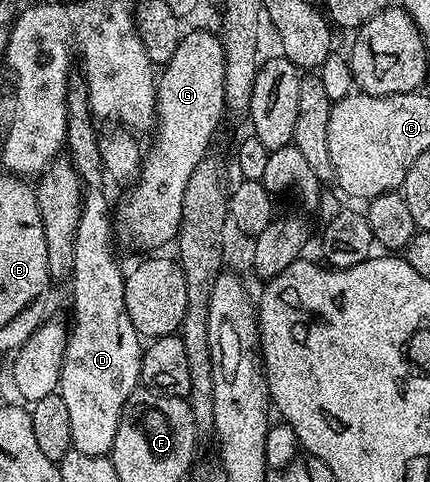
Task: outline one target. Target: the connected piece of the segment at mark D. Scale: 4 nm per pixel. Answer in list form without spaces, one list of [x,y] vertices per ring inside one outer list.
[[[79,74],[67,81],[65,148],[68,153],[71,151],[69,159],[83,183],[83,209],[77,222],[75,261],[69,281],[71,320],[57,391],[65,398],[65,406],[69,406],[72,449],[81,454],[105,456],[110,453],[113,438],[117,438],[123,403],[140,387],[144,345],[125,310],[125,268],[119,265],[115,244],[111,241],[113,212],[107,209],[107,192],[103,189],[105,173],[98,150],[98,131],[91,115],[87,81]]]

